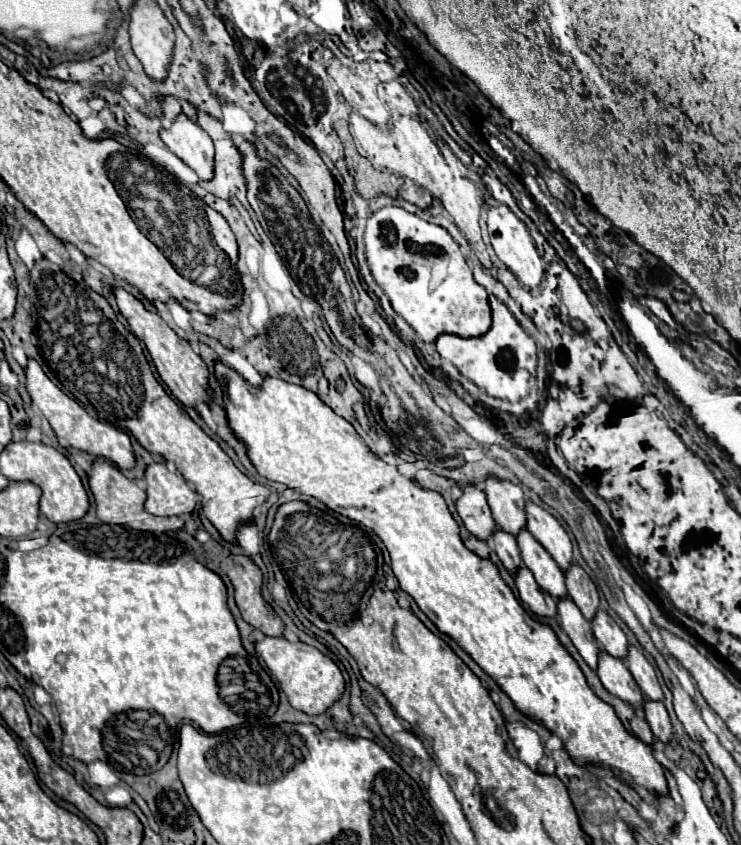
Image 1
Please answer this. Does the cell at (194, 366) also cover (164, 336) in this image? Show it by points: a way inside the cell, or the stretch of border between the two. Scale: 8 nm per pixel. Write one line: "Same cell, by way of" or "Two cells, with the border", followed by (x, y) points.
Same cell, by way of (177, 354)

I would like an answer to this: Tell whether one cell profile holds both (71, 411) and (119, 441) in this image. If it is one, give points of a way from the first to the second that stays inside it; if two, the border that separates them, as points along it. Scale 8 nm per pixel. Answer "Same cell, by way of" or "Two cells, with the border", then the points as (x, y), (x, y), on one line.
Same cell, by way of (93, 436)

